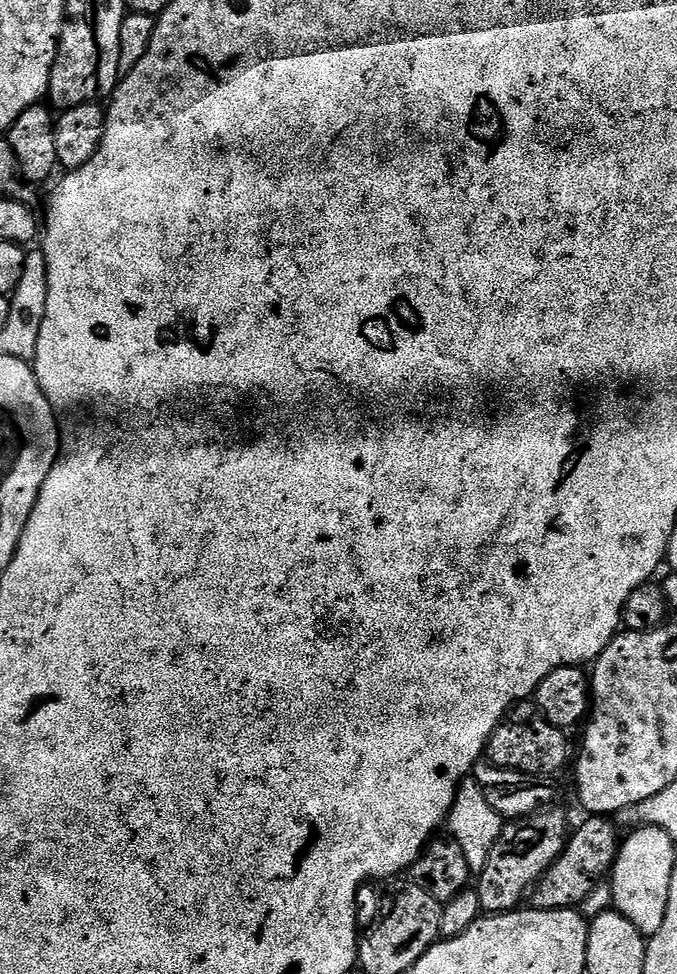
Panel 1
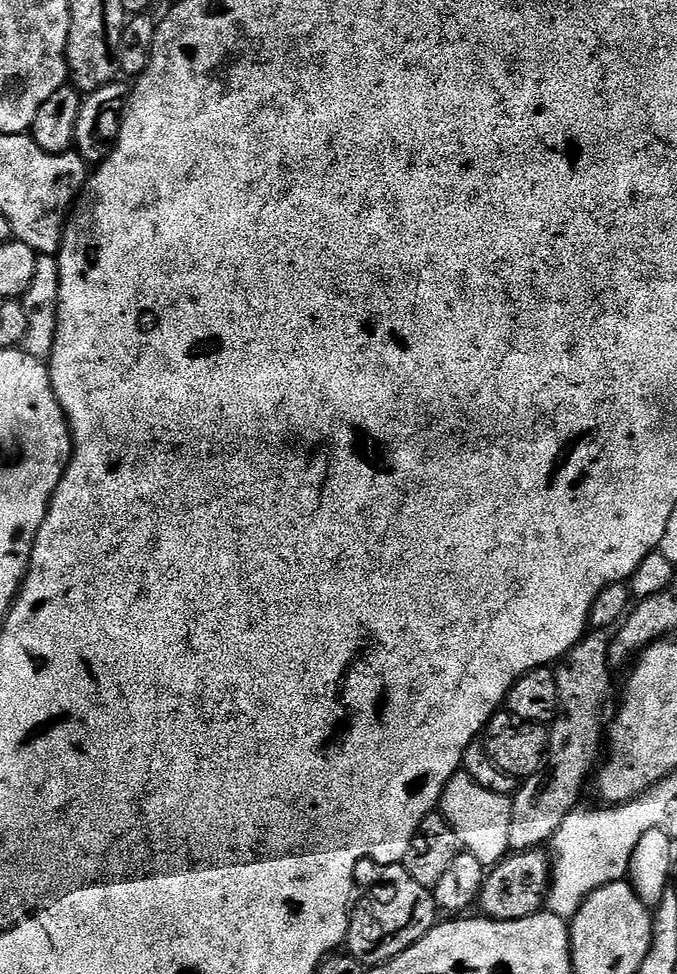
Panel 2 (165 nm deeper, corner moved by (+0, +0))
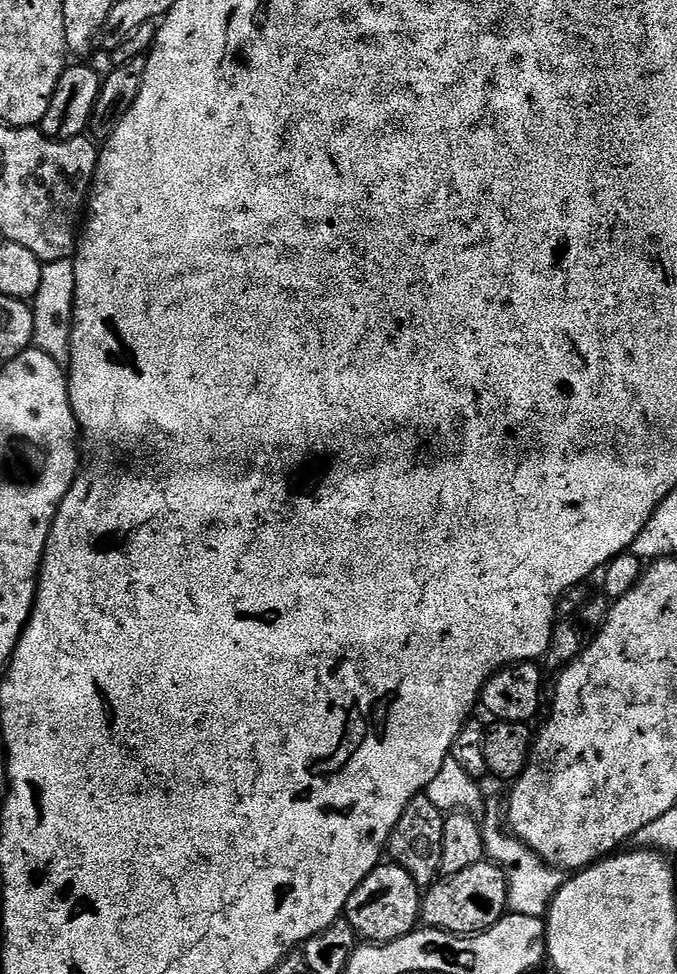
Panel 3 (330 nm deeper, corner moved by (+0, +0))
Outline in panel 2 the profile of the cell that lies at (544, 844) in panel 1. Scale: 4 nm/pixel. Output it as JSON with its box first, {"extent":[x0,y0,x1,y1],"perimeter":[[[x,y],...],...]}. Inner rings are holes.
{"extent":[509,630,614,852],"perimeter":[[[589,630],[555,665],[560,710],[550,725],[548,759],[544,767],[536,775],[527,777],[511,797],[509,849],[512,852],[529,852],[532,848],[547,845],[558,826],[562,826],[566,814],[581,803],[584,779],[593,775],[606,736],[604,703],[612,692],[614,671],[610,658],[611,645],[607,631]]]}

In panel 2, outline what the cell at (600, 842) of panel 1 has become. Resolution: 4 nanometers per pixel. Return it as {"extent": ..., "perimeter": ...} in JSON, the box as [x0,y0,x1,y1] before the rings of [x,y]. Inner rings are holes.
{"extent":[478,848,552,920],"perimeter":[[[532,848],[529,852],[512,852],[485,875],[478,908],[490,920],[521,920],[533,916],[545,907],[551,875],[552,866],[547,851]]]}

